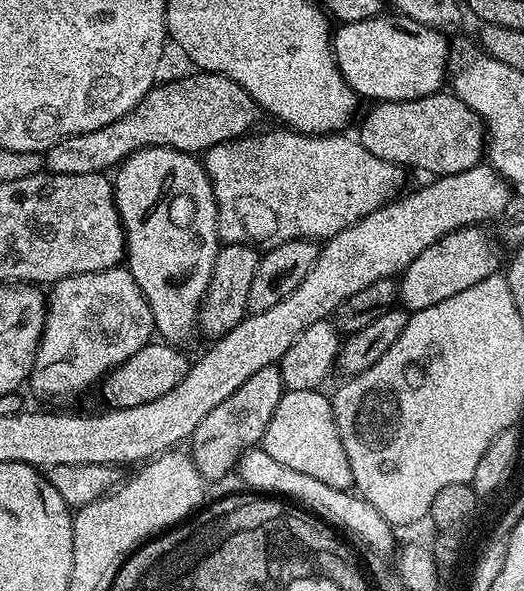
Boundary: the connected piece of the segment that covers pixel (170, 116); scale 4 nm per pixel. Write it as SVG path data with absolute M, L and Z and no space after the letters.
M192 72L174 81L162 80L154 84L137 106L127 115L115 119L115 123L99 127L99 131L64 137L45 150L44 168L59 175L105 173L120 165L132 153L151 145L201 155L206 149L222 145L224 141L236 141L258 128L257 120L263 117L263 111L255 99L251 99L251 95L239 87L239 83L221 73Z

